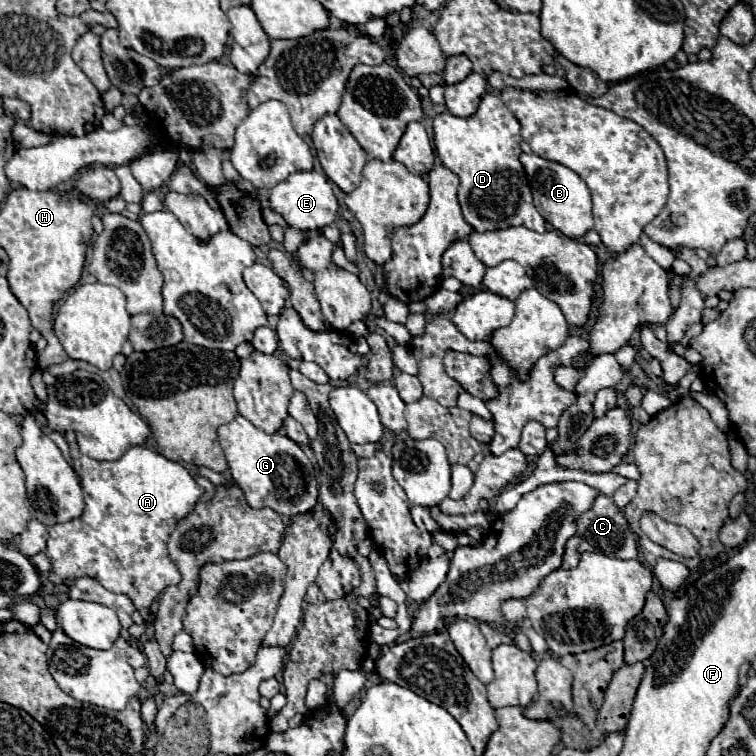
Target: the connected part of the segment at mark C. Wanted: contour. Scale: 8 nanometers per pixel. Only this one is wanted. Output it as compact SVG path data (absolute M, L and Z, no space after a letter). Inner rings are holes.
M597 496L593 506L583 512L577 520L577 536L581 538L579 552L599 552L605 556L621 558L621 560L631 560L637 558L637 536L629 528L629 522L623 516L623 510L613 502L611 496Z

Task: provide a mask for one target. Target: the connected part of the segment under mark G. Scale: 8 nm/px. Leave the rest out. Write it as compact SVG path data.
M235 416L233 422L223 424L217 434L231 478L243 490L251 508L271 508L279 516L293 518L309 512L317 504L315 470L305 452L291 438L281 434L265 434L243 416Z

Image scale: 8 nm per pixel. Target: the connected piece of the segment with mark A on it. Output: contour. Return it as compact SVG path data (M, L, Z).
M65 432L65 440L69 444L69 452L71 452L75 470L81 476L85 512L77 520L71 520L65 524L55 524L49 530L47 556L49 556L53 568L47 574L47 578L53 580L55 584L61 584L61 580L65 580L65 578L81 578L81 576L95 578L107 590L129 596L131 602L135 604L137 612L143 616L143 620L151 622L151 610L149 610L151 602L157 598L159 592L163 592L165 586L181 582L181 574L175 568L175 564L171 562L169 552L167 552L169 534L173 532L177 522L195 508L197 500L203 494L203 488L199 488L195 484L193 476L179 462L167 460L165 456L161 456L149 448L133 446L115 462L97 462L79 452L73 432Z

